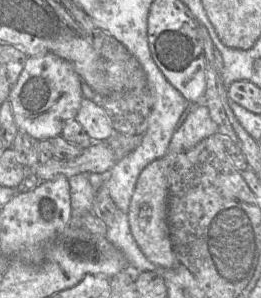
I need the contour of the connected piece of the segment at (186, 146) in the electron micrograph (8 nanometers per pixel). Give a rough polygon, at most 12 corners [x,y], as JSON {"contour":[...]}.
{"contour":[[205,105],[193,106],[168,152],[187,151],[217,133]]}

